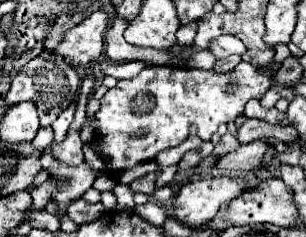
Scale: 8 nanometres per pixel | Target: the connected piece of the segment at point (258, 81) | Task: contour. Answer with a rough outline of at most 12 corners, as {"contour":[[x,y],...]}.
{"contour":[[151,65],[103,95],[95,141],[125,171],[209,141],[275,85]]}

